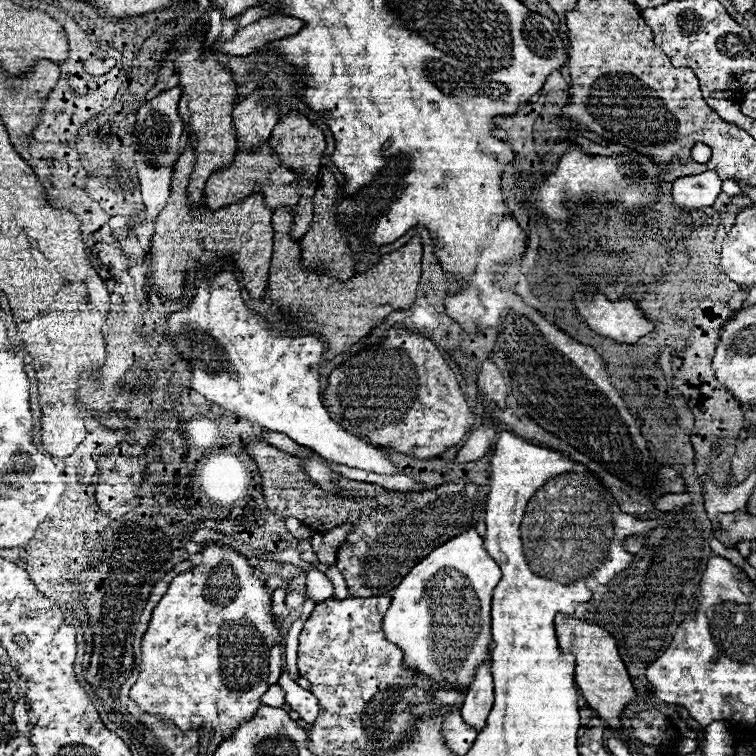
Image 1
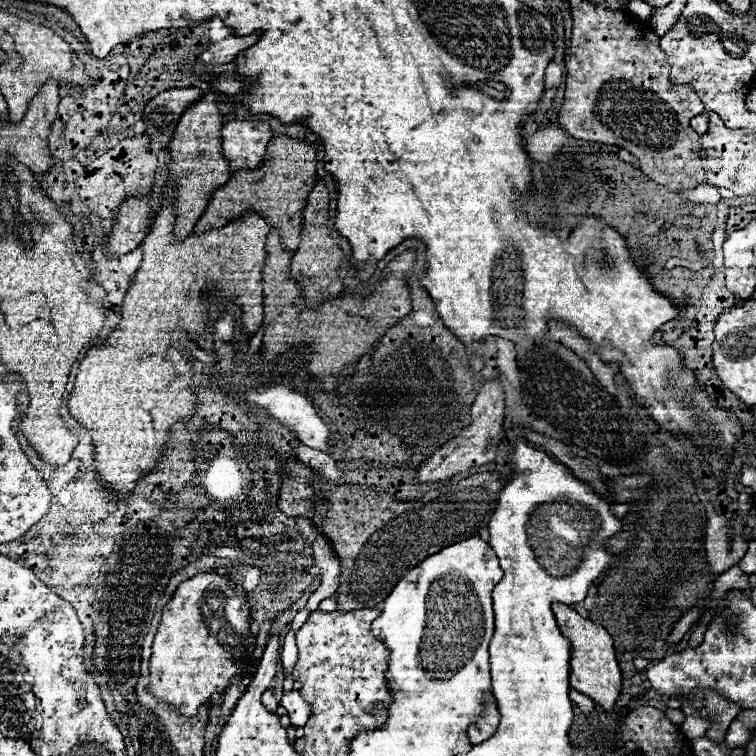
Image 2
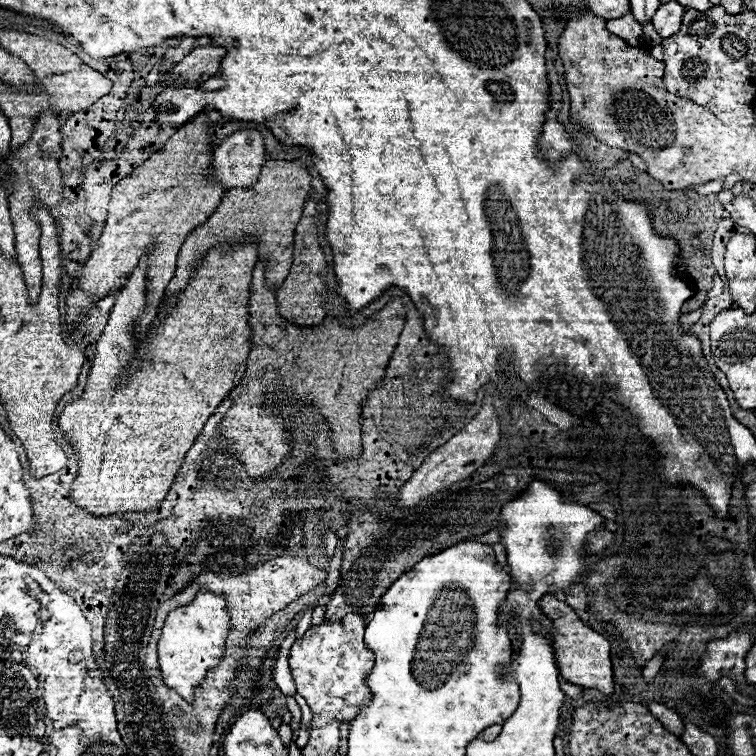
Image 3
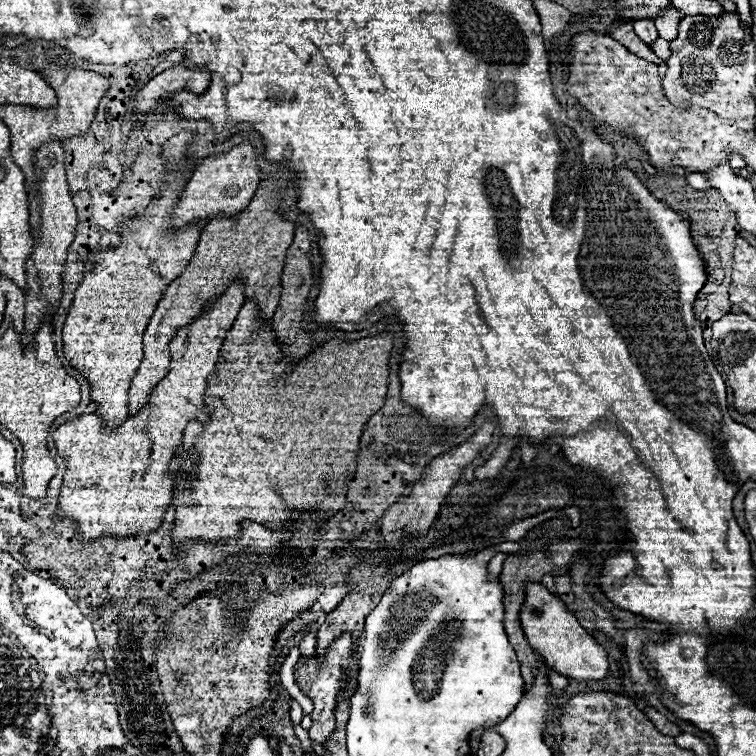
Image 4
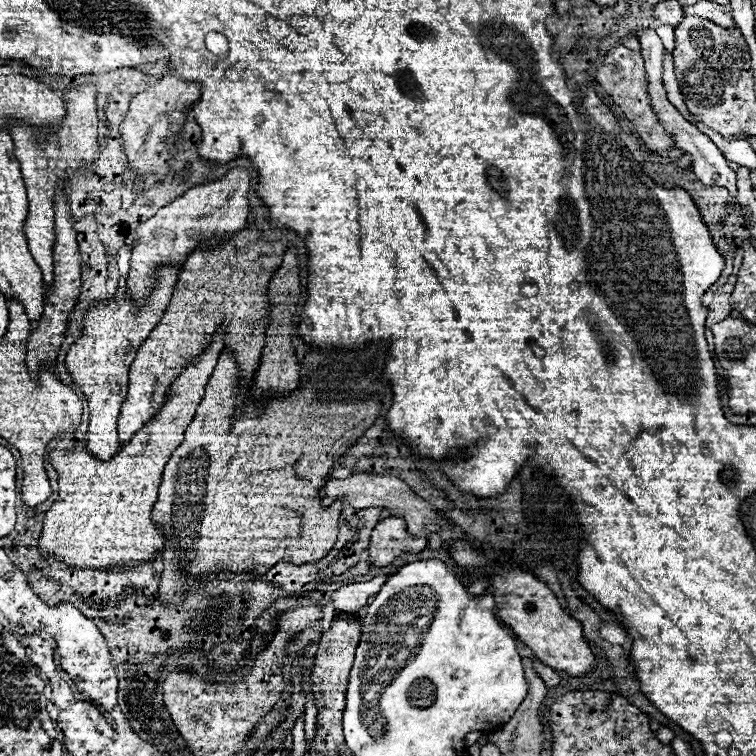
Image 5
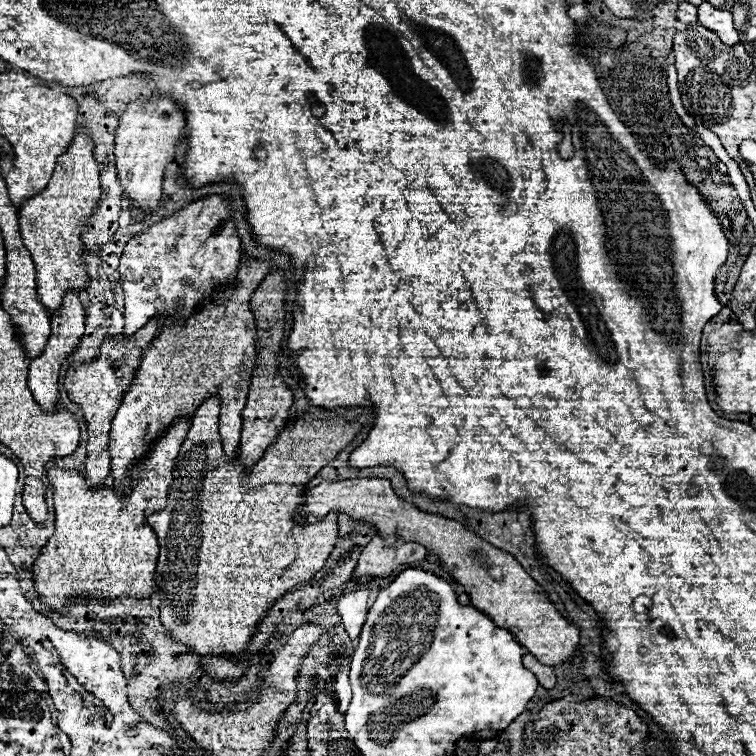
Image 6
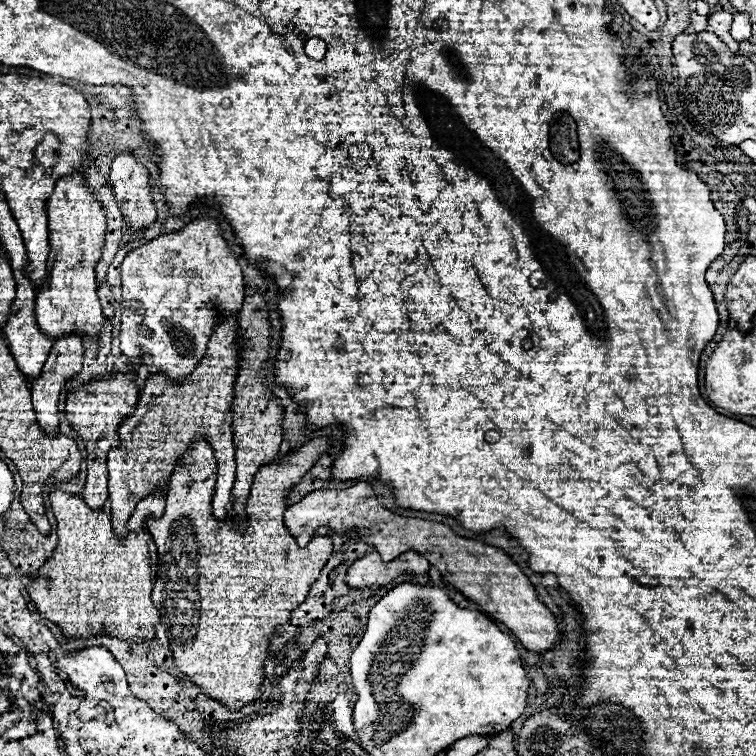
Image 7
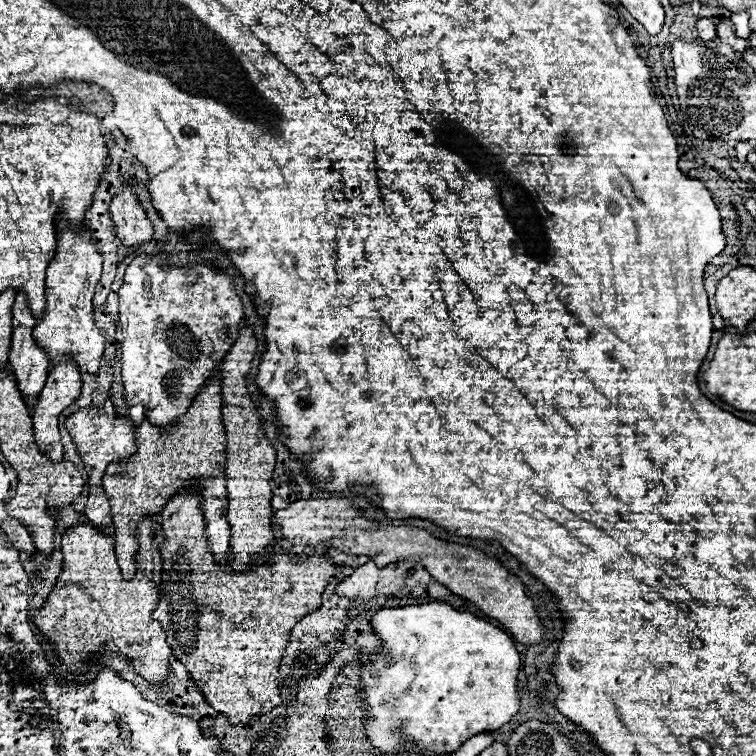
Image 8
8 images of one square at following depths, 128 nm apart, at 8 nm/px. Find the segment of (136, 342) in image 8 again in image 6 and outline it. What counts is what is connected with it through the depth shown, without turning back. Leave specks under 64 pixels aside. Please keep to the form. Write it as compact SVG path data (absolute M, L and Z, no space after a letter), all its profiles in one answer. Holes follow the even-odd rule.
M208 196L196 200L176 212L170 218L156 222L154 226L146 228L142 234L134 236L120 258L120 280L126 298L126 336L134 336L144 324L148 324L154 316L160 318L188 318L198 304L212 296L214 286L232 286L236 282L238 266L240 266L240 240L236 236L236 228L230 216L230 208L226 198L222 196Z

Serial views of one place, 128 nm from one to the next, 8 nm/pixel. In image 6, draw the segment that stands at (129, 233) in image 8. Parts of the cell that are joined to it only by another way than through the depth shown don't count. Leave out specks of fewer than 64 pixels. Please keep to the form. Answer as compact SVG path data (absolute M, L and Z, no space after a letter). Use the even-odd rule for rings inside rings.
M150 98L146 102L128 104L120 118L120 128L116 134L116 170L124 194L132 200L132 206L144 214L152 214L162 198L162 176L164 166L176 152L176 144L184 134L184 112L170 98Z

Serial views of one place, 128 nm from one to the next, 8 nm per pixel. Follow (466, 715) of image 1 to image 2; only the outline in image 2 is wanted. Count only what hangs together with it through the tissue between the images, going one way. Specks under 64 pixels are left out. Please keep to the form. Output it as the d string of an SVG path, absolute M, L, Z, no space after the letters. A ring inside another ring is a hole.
M490 694L486 696L486 702L488 702L488 704L486 704L486 710L484 710L482 718L480 718L476 724L472 724L472 728L470 728L470 736L468 736L468 738L470 738L472 744L480 744L480 742L492 738L494 732L498 730L500 714L498 714L496 702L492 700Z

